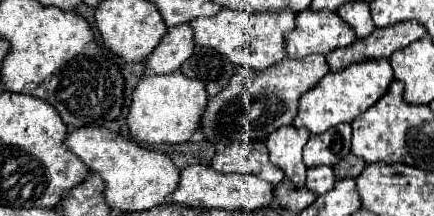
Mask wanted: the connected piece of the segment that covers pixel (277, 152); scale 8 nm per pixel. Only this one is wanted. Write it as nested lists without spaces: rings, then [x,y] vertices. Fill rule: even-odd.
[[[284,126],[268,136],[268,150],[270,150],[270,162],[284,170],[286,178],[290,178],[294,184],[302,186],[306,182],[306,164],[302,162],[302,148],[308,142],[310,132],[306,128],[294,128]]]

